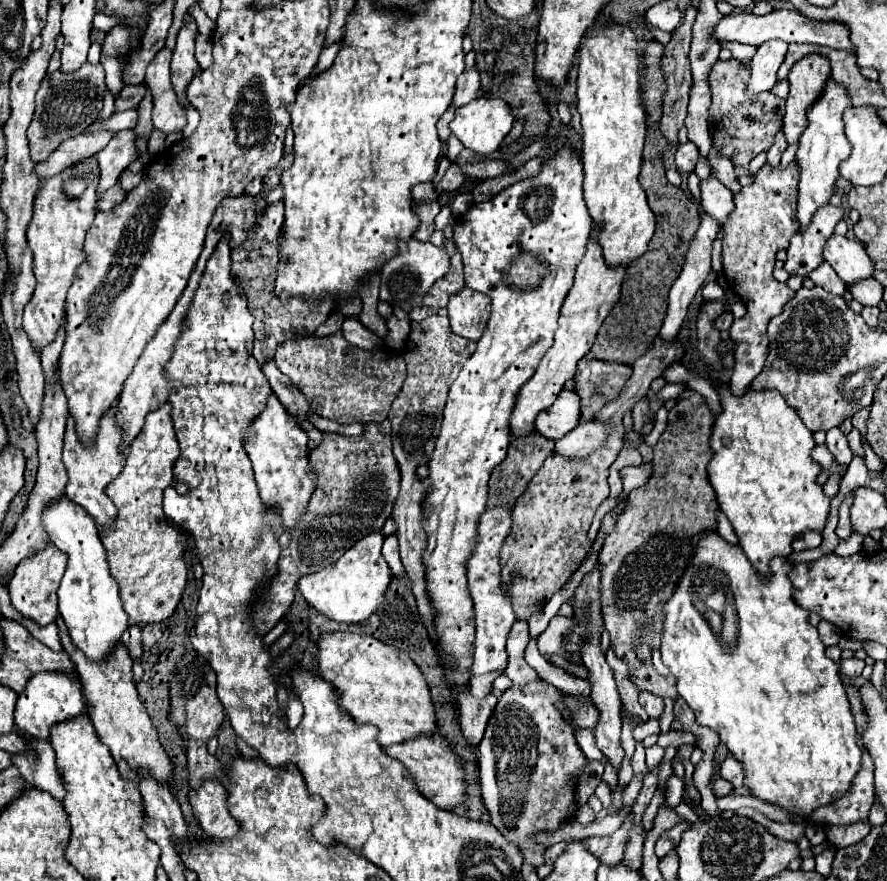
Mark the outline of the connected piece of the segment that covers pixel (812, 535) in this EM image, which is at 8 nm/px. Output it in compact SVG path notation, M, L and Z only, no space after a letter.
M807 530L803 534L803 539L800 541L793 541L792 549L794 551L805 551L818 546L818 533L813 530Z

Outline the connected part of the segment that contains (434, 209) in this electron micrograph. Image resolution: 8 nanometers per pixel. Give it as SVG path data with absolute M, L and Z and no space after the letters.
M437 202L421 204L421 206L415 204L415 214L417 214L419 220L421 220L421 226L419 226L419 230L415 232L415 238L421 240L421 242L429 242L431 234L435 232L435 216L439 214L439 204L437 204Z

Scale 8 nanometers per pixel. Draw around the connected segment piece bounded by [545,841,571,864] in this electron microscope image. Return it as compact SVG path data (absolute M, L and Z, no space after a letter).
M560 842L557 844L554 844L547 848L545 852L545 863L546 864L553 864L555 860L564 852L566 846L570 843L569 842Z

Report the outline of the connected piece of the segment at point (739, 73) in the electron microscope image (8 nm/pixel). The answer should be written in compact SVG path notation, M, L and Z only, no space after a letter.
M717 60L709 72L711 86L711 108L709 108L709 130L713 138L713 146L725 158L731 158L735 166L747 166L759 152L767 152L775 134L781 130L781 110L785 108L785 100L775 96L771 90L759 94L759 98L747 98L747 78L751 66L743 66L739 60Z

